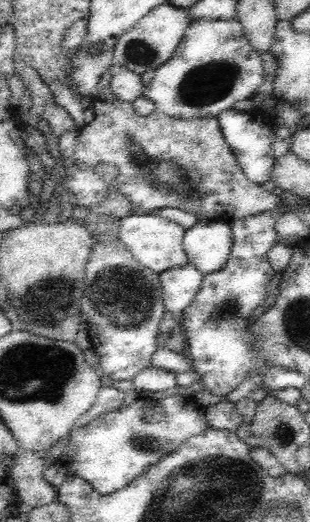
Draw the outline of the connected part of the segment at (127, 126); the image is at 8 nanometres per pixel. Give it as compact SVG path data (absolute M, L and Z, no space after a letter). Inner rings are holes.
M110 86L92 95L93 119L78 129L78 146L70 158L65 160L64 186L73 196L79 207L87 209L102 202L108 196L110 187L124 194L134 207L151 212L164 207L180 208L194 212L198 220L227 221L246 218L272 210L281 199L280 196L266 191L260 184L247 179L240 168L230 145L225 141L216 117L177 119L153 110L150 114L140 115L134 111L132 102L119 100ZM108 163L118 166L119 174L107 184L94 170L98 164Z

